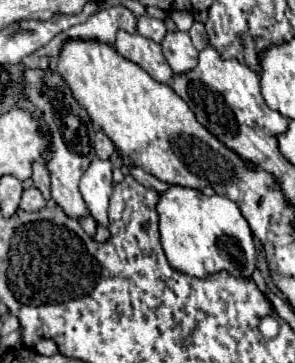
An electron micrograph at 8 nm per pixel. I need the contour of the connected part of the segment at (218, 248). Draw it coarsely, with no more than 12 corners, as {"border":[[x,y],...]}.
{"border":[[169,186],[161,244],[173,268],[249,278],[253,234],[237,204]]}

